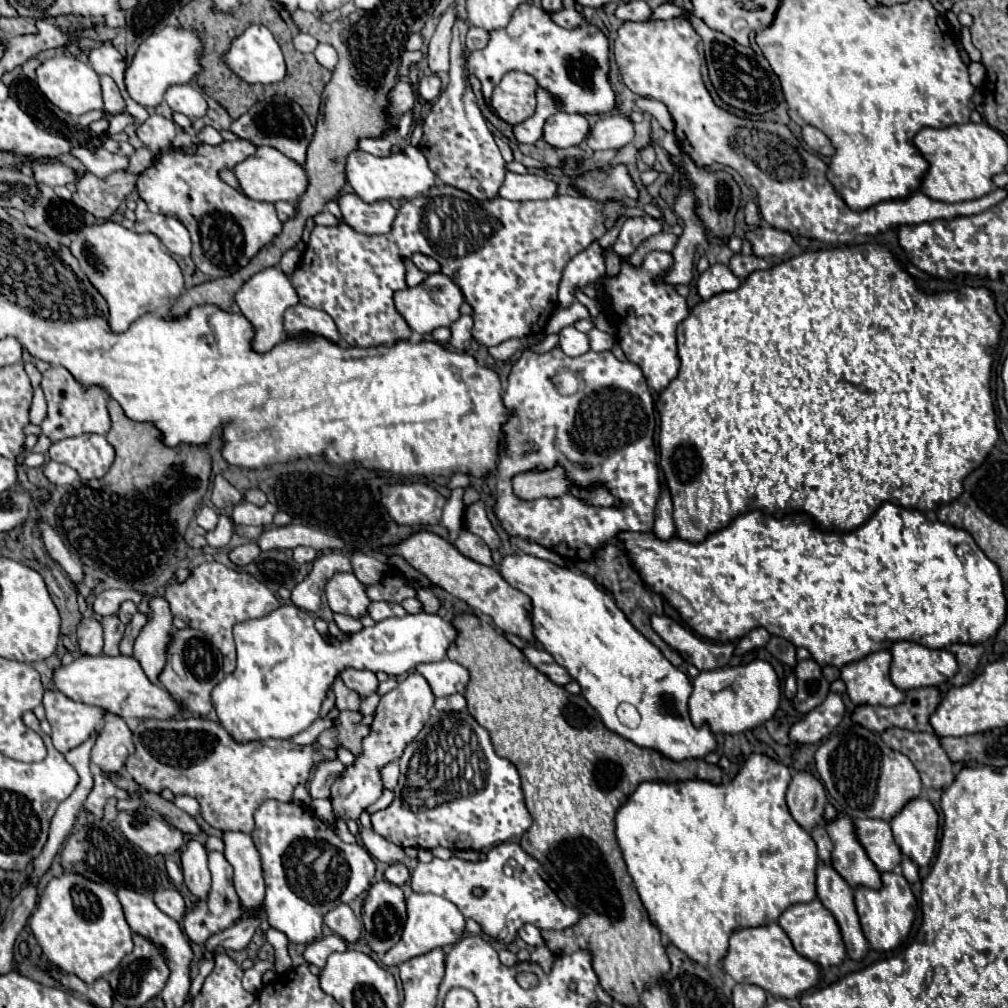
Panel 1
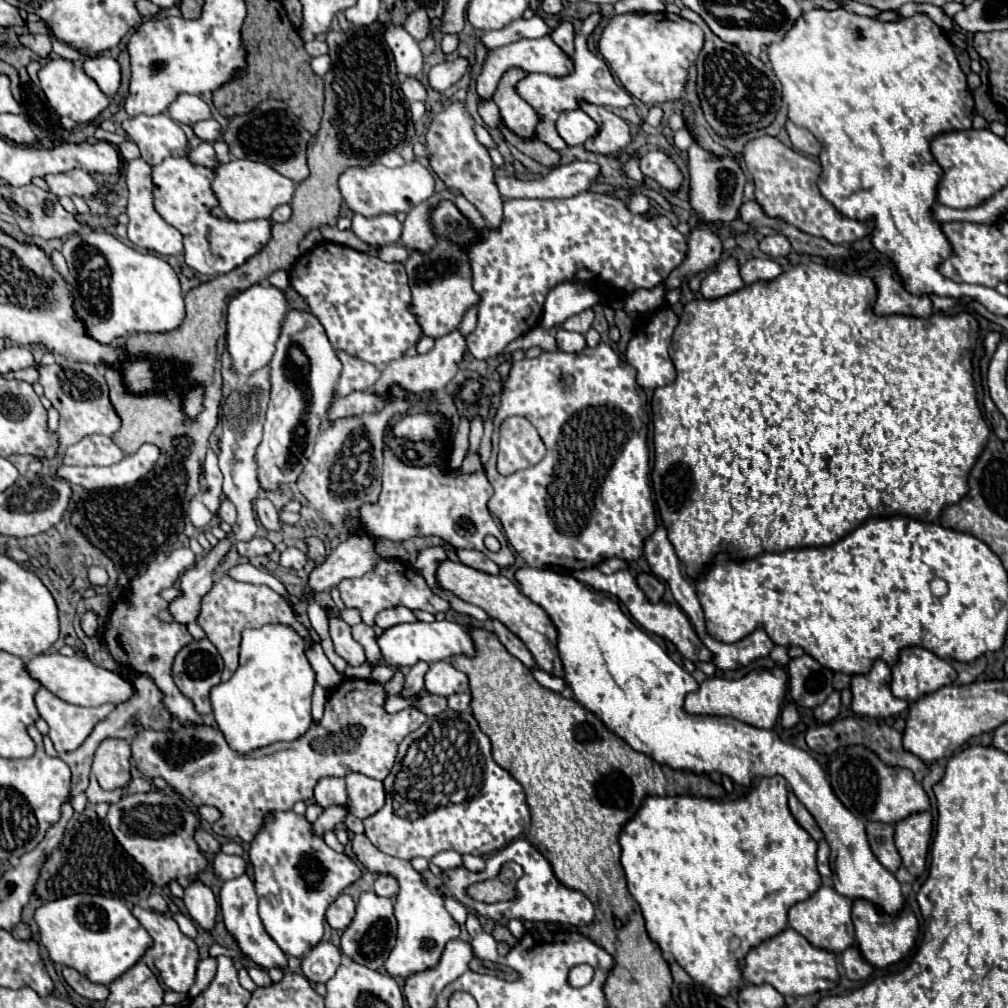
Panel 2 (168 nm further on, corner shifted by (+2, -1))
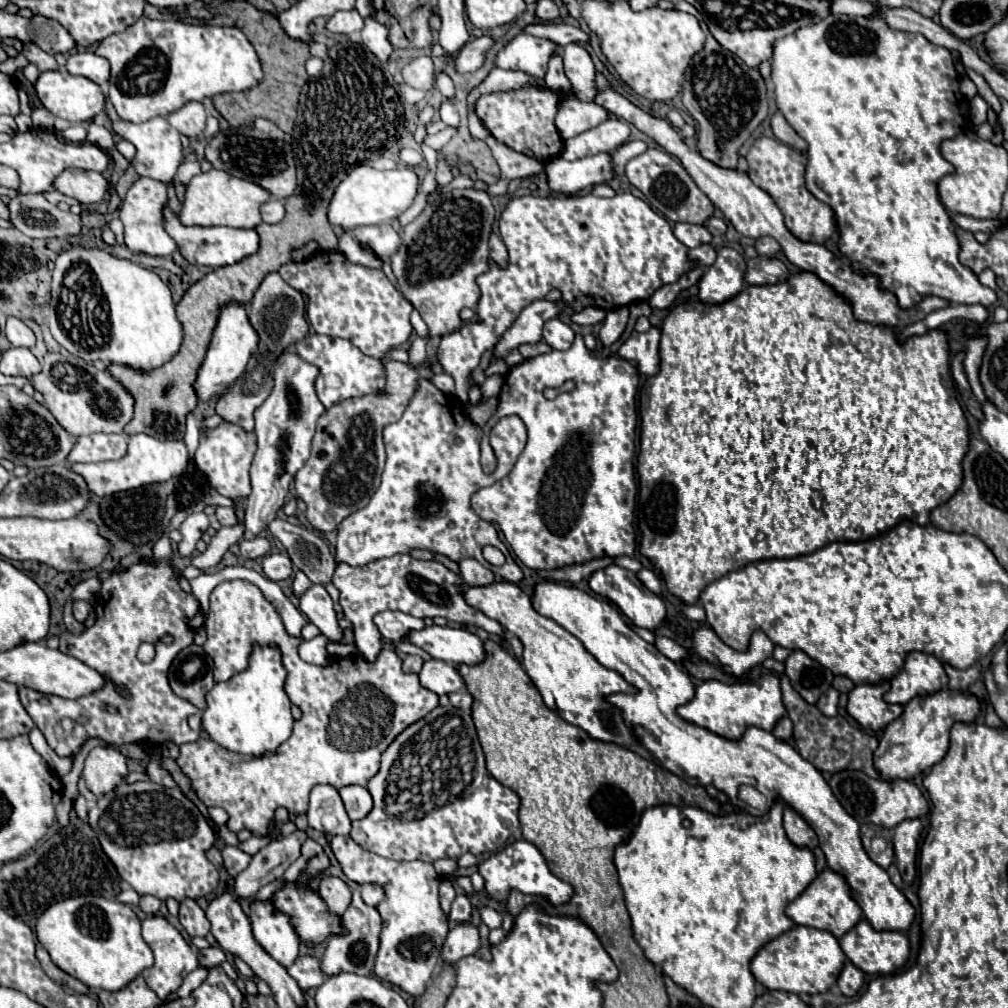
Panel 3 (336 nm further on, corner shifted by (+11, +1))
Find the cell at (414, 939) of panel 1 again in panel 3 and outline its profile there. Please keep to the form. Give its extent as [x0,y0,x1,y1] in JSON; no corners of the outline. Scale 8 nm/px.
[331,835,449,995]

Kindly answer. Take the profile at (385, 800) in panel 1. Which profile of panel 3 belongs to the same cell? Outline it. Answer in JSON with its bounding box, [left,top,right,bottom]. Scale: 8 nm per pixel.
[339,785,373,821]

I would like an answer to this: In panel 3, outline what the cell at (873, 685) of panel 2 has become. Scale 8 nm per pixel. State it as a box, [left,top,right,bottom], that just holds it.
[847,679,903,731]

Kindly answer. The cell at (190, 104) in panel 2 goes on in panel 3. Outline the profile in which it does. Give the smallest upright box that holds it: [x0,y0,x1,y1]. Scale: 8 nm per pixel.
[167,101,205,137]

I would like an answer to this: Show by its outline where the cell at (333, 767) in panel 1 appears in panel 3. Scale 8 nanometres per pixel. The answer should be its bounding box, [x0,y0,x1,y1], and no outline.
[307,785,351,835]

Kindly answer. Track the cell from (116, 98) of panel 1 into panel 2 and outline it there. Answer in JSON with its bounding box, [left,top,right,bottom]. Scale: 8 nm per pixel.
[84,55,120,99]

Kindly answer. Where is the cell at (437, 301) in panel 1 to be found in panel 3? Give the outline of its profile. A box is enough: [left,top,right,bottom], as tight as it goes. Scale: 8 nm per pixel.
[391,189,495,377]

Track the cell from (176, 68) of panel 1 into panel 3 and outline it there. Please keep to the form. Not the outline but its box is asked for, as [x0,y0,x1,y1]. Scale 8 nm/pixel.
[95,17,263,123]

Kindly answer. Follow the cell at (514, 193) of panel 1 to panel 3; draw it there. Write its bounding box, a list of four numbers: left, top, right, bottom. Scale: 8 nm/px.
[547,153,615,193]

